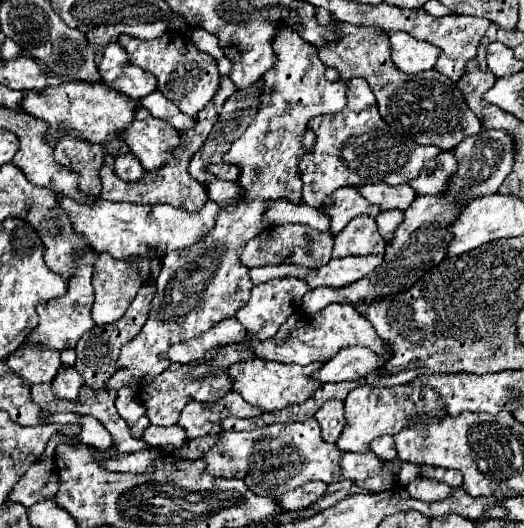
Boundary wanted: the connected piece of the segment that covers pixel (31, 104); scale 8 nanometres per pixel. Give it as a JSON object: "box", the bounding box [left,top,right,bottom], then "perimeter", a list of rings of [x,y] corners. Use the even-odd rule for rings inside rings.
{"box":[22,81,138,145],"perimeter":[[[68,81],[68,83],[60,83],[58,87],[38,91],[38,93],[26,91],[22,99],[22,109],[30,113],[32,117],[38,117],[50,123],[48,139],[52,141],[52,145],[56,145],[58,125],[64,125],[68,133],[88,139],[92,143],[110,143],[112,139],[120,139],[122,133],[132,125],[136,109],[138,109],[138,101],[126,97],[124,93],[108,89],[100,81],[98,83]]]}

